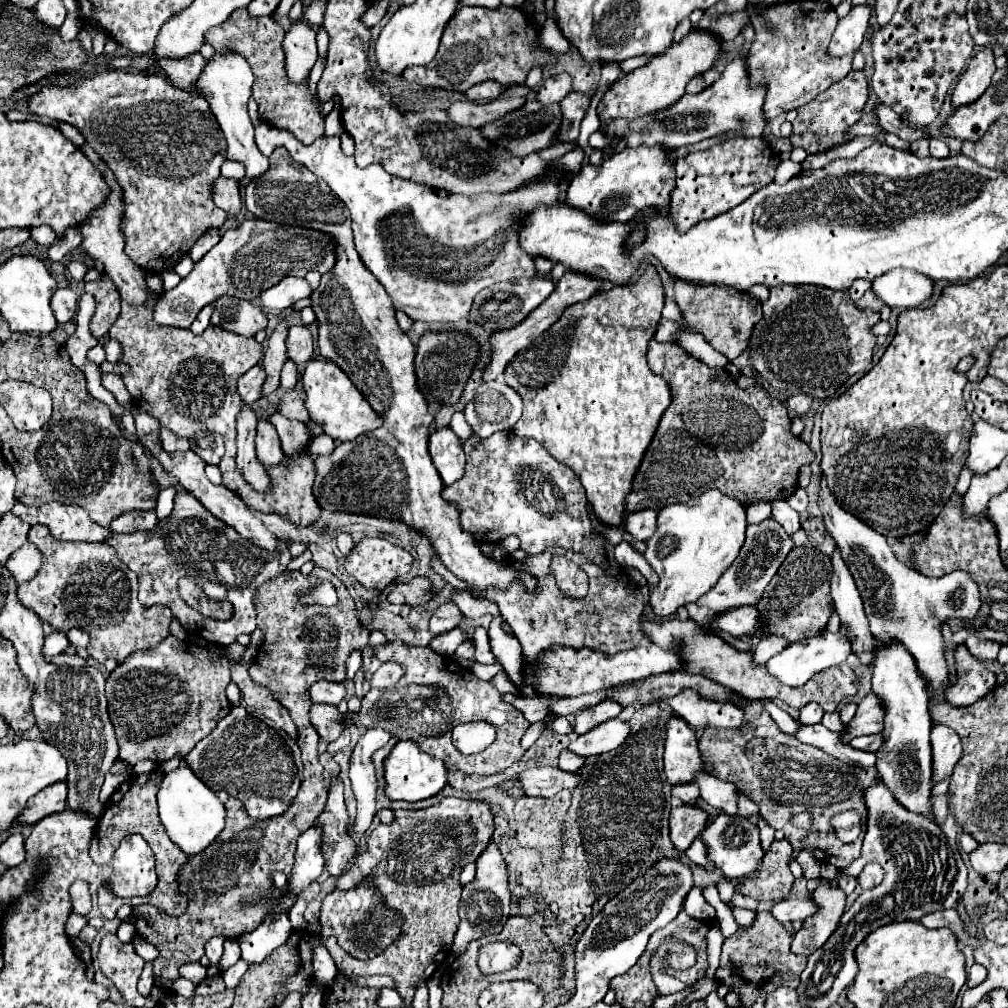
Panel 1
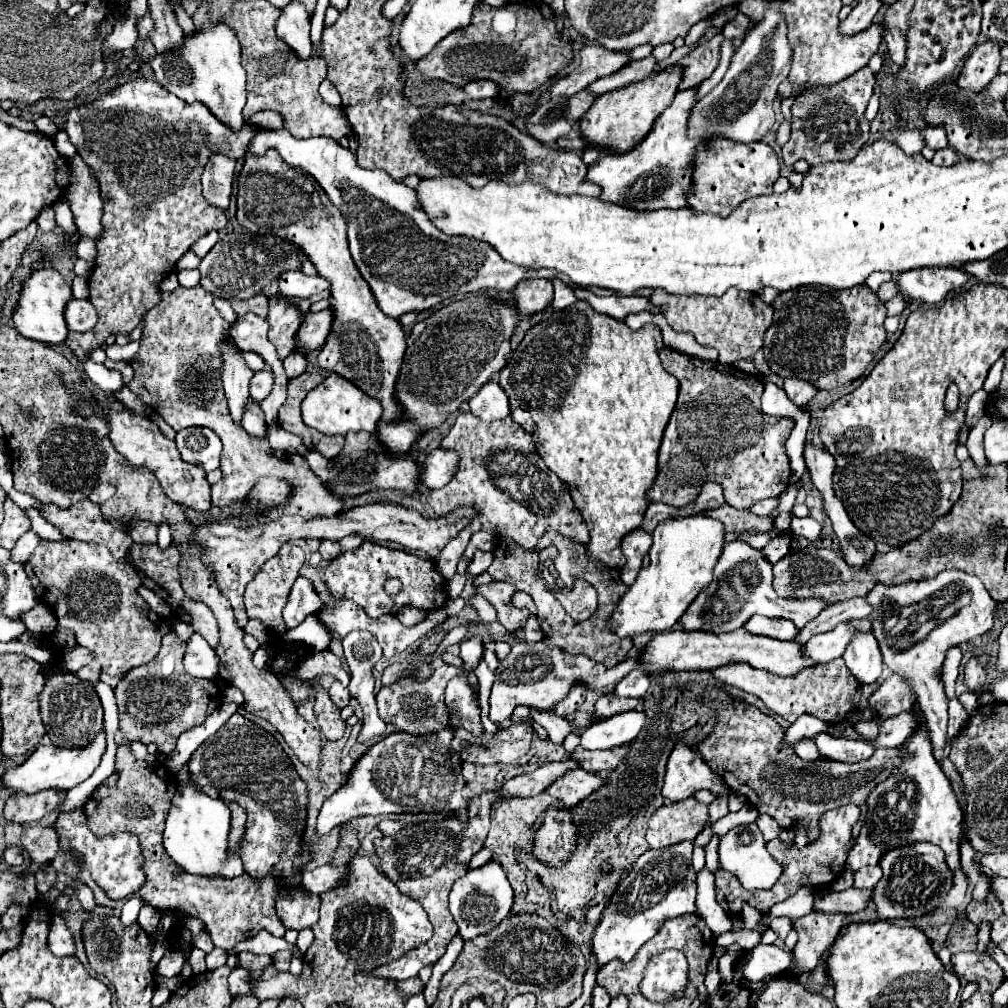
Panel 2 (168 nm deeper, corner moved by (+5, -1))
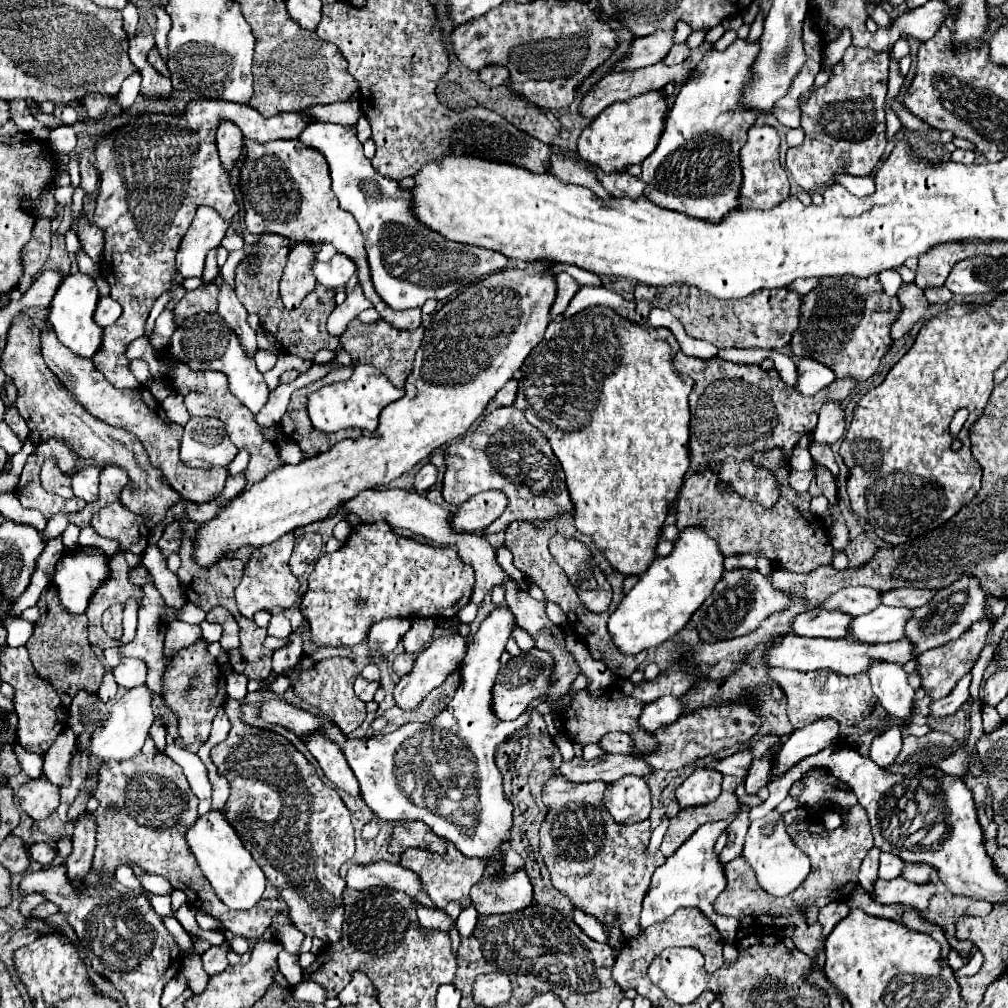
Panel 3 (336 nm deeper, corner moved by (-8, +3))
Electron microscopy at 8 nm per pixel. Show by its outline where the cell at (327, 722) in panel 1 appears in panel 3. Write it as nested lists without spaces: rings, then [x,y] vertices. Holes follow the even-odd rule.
[[[330,658],[330,660],[318,662],[312,670],[304,670],[294,684],[294,692],[296,692],[296,696],[306,700],[308,704],[312,704],[312,706],[320,708],[324,714],[328,714],[344,734],[350,734],[366,718],[366,704],[352,690],[354,678],[356,678],[356,666],[352,660]]]

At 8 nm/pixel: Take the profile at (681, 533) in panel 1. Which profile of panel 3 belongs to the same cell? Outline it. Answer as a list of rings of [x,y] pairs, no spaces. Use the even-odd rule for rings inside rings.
[[[700,526],[680,530],[670,556],[654,558],[650,568],[640,576],[640,582],[610,614],[608,632],[618,650],[624,654],[638,654],[674,638],[674,634],[688,624],[692,614],[712,594],[716,582],[722,578],[722,572],[724,554],[718,550],[718,542]]]

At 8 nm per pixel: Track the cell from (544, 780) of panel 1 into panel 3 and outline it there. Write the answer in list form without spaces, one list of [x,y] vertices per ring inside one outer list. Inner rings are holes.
[[[622,776],[610,782],[602,802],[618,824],[634,824],[650,816],[650,790],[640,776]]]

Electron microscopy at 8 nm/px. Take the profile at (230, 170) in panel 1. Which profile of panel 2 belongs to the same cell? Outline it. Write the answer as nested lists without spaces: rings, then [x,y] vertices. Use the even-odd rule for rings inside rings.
[[[281,128],[281,130],[261,130],[249,144],[249,150],[245,156],[249,154],[265,154],[265,150],[275,148],[281,158],[291,164],[297,166],[301,170],[305,170],[307,174],[311,174],[319,186],[325,190],[327,198],[331,200],[333,206],[337,206],[341,210],[341,214],[347,220],[347,236],[349,236],[349,248],[351,248],[351,256],[361,272],[361,276],[367,280],[377,306],[383,314],[391,316],[391,318],[399,318],[405,312],[423,312],[429,310],[445,300],[451,300],[455,296],[467,294],[467,292],[479,292],[479,290],[497,290],[497,292],[509,292],[513,290],[513,286],[523,278],[547,278],[547,280],[563,280],[567,286],[573,286],[573,292],[577,298],[589,302],[597,312],[609,314],[617,320],[625,320],[627,314],[631,312],[639,312],[639,310],[649,310],[653,314],[661,313],[657,306],[651,306],[647,298],[643,296],[595,296],[591,290],[587,288],[579,288],[573,282],[569,282],[569,278],[565,278],[563,274],[559,276],[557,270],[529,270],[511,262],[505,262],[489,244],[479,242],[479,240],[471,240],[465,236],[445,236],[443,232],[439,232],[425,216],[425,212],[419,206],[417,200],[417,192],[401,182],[395,182],[389,174],[385,174],[383,170],[365,170],[361,166],[357,166],[355,154],[349,148],[339,146],[337,140],[333,138],[293,138],[289,134],[289,130]]]

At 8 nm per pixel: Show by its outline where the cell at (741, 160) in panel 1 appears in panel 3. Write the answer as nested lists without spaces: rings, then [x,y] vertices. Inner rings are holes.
[[[752,126],[748,130],[748,140],[740,150],[740,164],[742,164],[742,186],[740,186],[740,196],[738,202],[742,210],[748,208],[760,208],[768,210],[770,206],[776,206],[790,194],[790,180],[788,172],[780,164],[780,154],[778,154],[780,138],[778,132],[772,126]]]

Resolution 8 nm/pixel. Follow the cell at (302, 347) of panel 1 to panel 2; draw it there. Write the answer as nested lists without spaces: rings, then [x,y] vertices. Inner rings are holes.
[[[325,308],[321,312],[309,312],[303,318],[303,324],[297,332],[297,340],[301,342],[301,352],[305,354],[307,350],[317,350],[325,346],[325,338],[329,336],[333,322],[333,310]]]

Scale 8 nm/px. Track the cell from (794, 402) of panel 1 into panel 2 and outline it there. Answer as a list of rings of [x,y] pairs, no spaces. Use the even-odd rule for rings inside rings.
[[[785,378],[783,380],[783,390],[787,392],[789,400],[795,402],[797,406],[807,404],[817,394],[817,388],[811,382],[805,382],[801,378]]]

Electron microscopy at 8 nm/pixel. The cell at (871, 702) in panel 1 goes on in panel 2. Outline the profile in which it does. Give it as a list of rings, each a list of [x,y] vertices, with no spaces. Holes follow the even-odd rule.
[[[891,674],[869,698],[869,706],[873,706],[879,720],[899,714],[903,710],[911,710],[915,702],[917,698],[913,690],[909,690],[909,684],[899,674]]]

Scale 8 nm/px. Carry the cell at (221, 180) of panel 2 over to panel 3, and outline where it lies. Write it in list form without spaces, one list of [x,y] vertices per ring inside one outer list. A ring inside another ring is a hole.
[[[222,122],[216,134],[216,144],[218,144],[222,166],[230,174],[246,148],[246,140],[242,138],[242,132],[238,130],[238,126],[234,126],[232,122]]]

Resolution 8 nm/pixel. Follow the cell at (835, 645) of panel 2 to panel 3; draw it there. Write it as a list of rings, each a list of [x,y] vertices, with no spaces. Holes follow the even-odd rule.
[[[878,606],[876,610],[854,616],[848,630],[848,640],[852,642],[866,642],[866,644],[878,644],[878,642],[894,642],[904,636],[904,624],[906,618],[910,618],[910,608],[890,608],[890,606]]]

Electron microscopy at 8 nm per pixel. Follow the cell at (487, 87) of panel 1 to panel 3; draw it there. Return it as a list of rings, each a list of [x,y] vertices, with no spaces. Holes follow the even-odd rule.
[[[486,66],[486,70],[480,70],[480,80],[490,86],[502,86],[508,80],[508,70],[504,66]]]

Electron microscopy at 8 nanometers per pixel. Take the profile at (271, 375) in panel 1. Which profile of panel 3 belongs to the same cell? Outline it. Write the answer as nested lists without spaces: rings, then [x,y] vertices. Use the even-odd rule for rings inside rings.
[[[298,242],[288,254],[288,264],[280,280],[280,296],[286,310],[294,310],[316,288],[316,280],[310,274],[310,262],[314,262],[314,250],[304,242]]]

